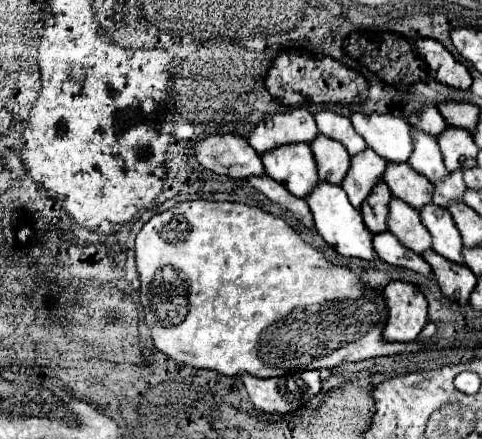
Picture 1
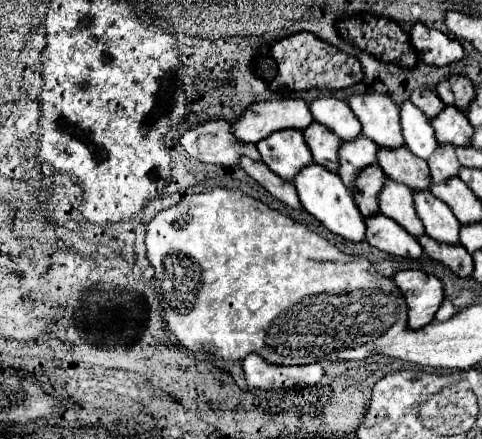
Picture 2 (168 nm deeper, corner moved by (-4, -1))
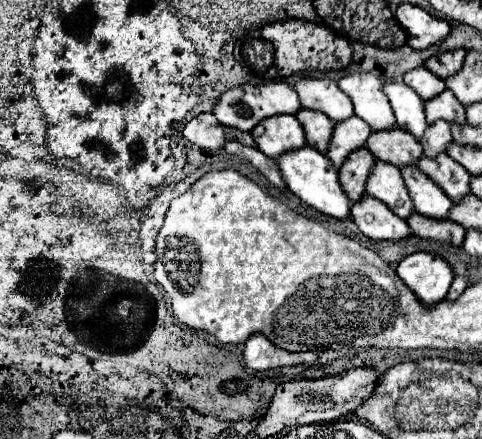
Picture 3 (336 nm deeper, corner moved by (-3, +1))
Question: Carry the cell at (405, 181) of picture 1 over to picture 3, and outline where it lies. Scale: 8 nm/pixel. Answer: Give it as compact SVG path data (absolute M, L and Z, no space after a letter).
M401 128L373 132L373 136L367 140L367 148L377 160L399 168L415 166L423 158L423 146Z

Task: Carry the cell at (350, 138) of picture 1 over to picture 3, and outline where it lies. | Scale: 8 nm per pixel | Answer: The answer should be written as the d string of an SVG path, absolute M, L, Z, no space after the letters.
M301 78L293 86L299 94L303 108L317 110L329 116L333 122L347 120L353 114L353 104L345 92L329 78Z

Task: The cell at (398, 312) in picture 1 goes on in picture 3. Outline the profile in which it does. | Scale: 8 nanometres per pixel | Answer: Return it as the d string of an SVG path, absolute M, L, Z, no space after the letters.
M415 252L405 256L397 266L397 276L413 290L423 306L441 302L453 282L453 272L441 256Z

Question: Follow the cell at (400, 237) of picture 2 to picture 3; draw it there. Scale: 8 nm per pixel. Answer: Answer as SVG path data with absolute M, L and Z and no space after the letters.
M363 196L363 200L351 206L357 228L371 240L405 240L411 236L407 222L395 216L381 200Z

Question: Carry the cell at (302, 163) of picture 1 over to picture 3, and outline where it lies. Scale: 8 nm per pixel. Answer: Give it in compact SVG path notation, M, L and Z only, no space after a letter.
M285 114L271 116L261 124L257 124L251 130L251 134L257 142L257 148L273 160L277 160L285 152L307 146L305 132L295 116L285 116Z

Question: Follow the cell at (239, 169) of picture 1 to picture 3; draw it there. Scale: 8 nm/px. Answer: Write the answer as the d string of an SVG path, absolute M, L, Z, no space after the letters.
M211 112L209 114L199 114L191 122L187 122L187 126L183 128L183 136L191 144L199 146L205 152L223 148L223 144L227 140L239 140L241 144L251 146L251 148L255 146L255 140L249 132L233 130L233 128L227 128L227 126L219 124L219 120L215 120L215 116Z

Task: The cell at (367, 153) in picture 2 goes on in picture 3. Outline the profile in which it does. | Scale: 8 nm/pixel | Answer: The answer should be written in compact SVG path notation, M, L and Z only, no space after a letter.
M351 116L345 122L337 122L331 144L329 144L329 152L327 152L327 156L335 164L335 168L339 170L351 152L365 148L365 142L369 136L371 136L369 124L365 124L357 116Z

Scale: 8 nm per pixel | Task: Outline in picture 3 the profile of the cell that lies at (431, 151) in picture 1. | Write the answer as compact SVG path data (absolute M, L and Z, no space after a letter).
M403 82L385 84L383 92L387 94L387 98L391 102L391 108L397 118L397 126L405 128L405 132L409 132L417 140L421 140L427 130L423 100L415 94L413 88L409 88Z

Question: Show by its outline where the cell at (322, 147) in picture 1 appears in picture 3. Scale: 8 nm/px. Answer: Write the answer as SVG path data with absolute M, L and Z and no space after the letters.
M301 110L297 114L297 120L301 122L305 136L307 136L307 144L311 148L317 148L319 152L327 154L329 142L331 142L331 132L335 128L335 122L329 120L323 112L315 112L315 110Z

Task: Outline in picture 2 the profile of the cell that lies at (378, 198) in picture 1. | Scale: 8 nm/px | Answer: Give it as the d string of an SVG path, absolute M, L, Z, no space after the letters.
M378 164L366 166L364 170L358 172L352 194L362 216L372 216L374 212L378 212L378 194L382 190L384 180L386 180L386 174L380 170Z

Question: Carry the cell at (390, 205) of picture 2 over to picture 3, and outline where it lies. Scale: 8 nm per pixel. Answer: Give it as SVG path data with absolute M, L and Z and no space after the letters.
M377 160L367 180L367 194L387 204L403 220L407 220L413 214L413 204L403 184L401 170L397 166Z

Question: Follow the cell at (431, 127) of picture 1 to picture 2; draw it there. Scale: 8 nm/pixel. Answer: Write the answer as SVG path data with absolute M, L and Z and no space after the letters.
M412 90L410 100L428 116L434 118L434 114L438 114L444 108L444 102L438 98L436 92L432 90Z

